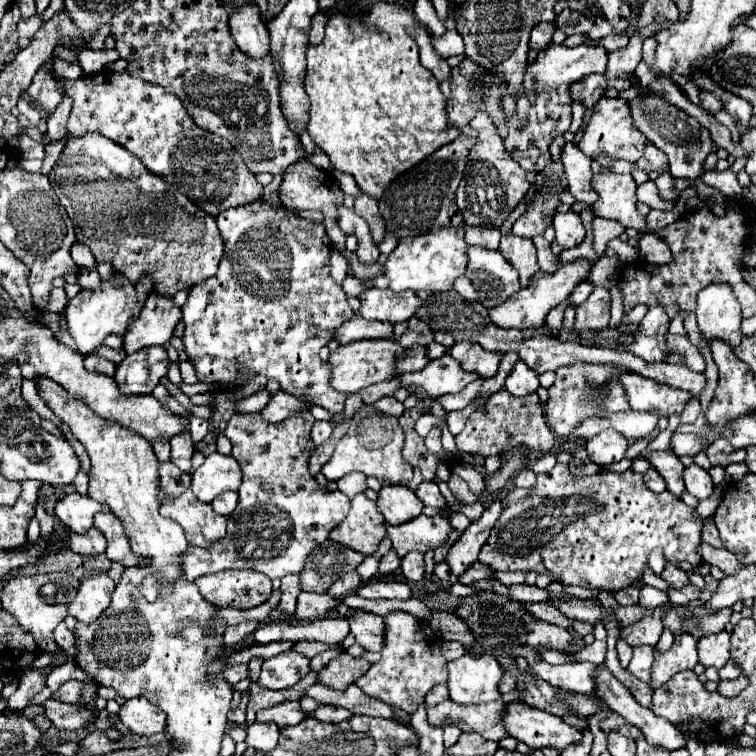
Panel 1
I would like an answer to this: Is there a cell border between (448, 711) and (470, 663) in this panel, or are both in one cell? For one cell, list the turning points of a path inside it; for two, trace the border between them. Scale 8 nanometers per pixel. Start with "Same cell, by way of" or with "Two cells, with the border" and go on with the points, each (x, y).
Two cells, with the border (450, 699), (453, 702), (456, 702), (458, 705), (481, 705), (488, 704), (489, 702), (496, 702), (497, 700), (502, 700)

